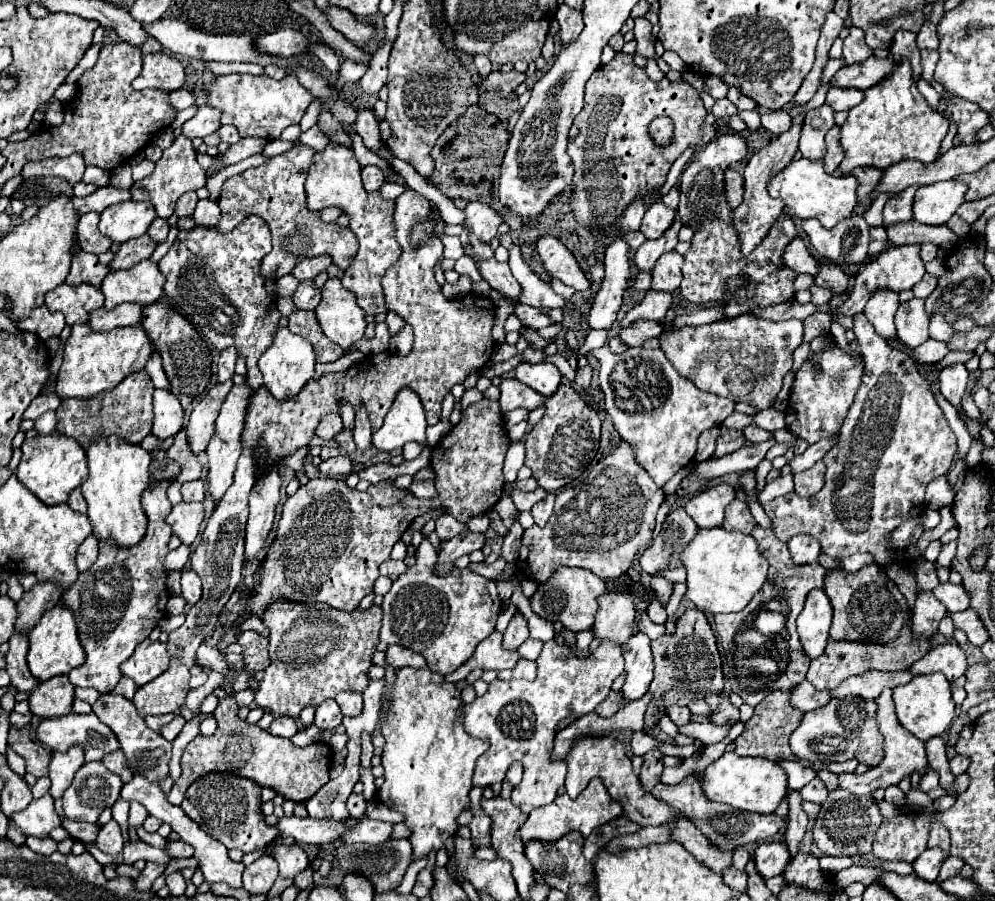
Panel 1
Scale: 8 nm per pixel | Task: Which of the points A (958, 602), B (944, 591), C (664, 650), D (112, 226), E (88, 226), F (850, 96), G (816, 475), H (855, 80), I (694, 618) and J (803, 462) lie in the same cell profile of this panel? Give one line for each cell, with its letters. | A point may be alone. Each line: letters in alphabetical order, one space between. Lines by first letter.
A B
C I
D
E
F
G
H
J

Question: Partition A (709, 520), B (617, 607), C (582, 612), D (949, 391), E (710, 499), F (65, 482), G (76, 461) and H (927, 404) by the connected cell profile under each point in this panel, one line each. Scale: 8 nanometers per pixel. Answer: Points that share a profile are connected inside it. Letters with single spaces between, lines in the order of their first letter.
A E
B
C
D
F G
H

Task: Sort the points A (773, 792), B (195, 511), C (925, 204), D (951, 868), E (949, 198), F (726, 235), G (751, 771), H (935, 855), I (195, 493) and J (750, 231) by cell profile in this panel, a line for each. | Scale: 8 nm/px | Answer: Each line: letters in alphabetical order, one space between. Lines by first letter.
A G
B
C E
D
F
H
I
J

